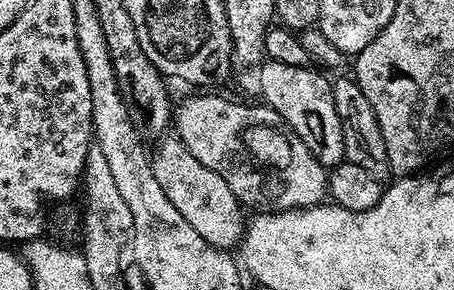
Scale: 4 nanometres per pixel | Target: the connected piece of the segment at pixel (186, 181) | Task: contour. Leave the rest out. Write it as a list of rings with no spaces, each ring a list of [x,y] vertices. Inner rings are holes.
[[[165,136],[159,142],[161,145],[156,150],[153,148],[150,153],[154,179],[158,179],[162,191],[166,191],[166,199],[170,199],[174,207],[178,207],[182,219],[186,219],[186,223],[190,223],[190,227],[194,227],[194,231],[198,231],[198,235],[206,239],[206,243],[225,251],[235,250],[244,239],[246,224],[245,210],[240,200],[234,195],[234,191],[230,191],[230,183],[226,183],[222,175],[217,175],[216,172],[210,171],[210,167],[198,163],[198,159],[190,155],[190,151],[181,143],[179,137],[168,136]]]

